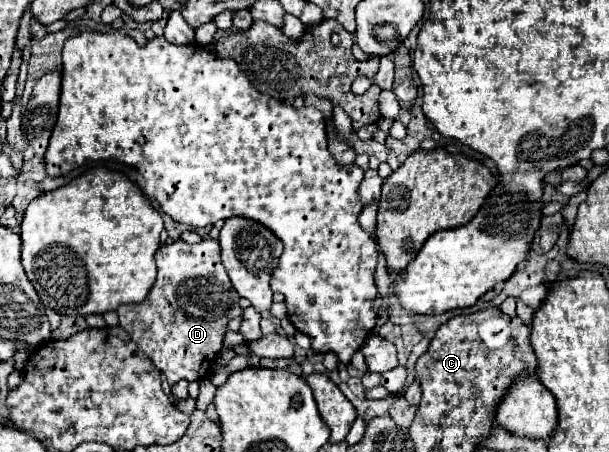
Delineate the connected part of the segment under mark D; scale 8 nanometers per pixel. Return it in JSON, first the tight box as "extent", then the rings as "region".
{"extent":[117,238,243,386],"region":[[[211,238],[197,244],[177,240],[169,246],[161,246],[155,254],[159,274],[149,298],[141,304],[125,304],[117,310],[119,324],[165,374],[171,386],[181,378],[189,382],[205,378],[219,358],[229,320],[243,314],[239,306],[241,296],[233,288],[219,252],[219,242]]]}

